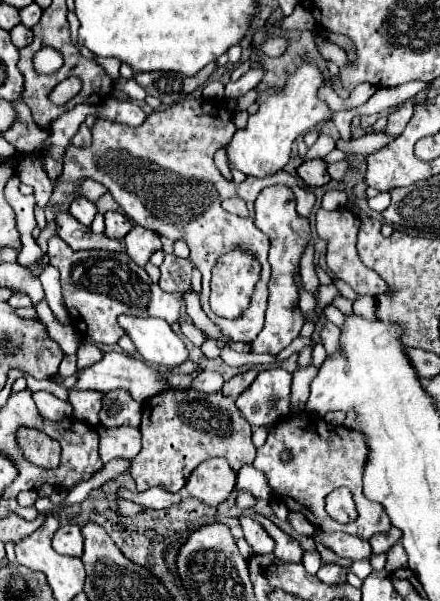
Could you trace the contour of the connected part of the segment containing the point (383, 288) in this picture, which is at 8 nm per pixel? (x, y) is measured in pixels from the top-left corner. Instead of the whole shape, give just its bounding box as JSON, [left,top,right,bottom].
[315,209,389,297]

